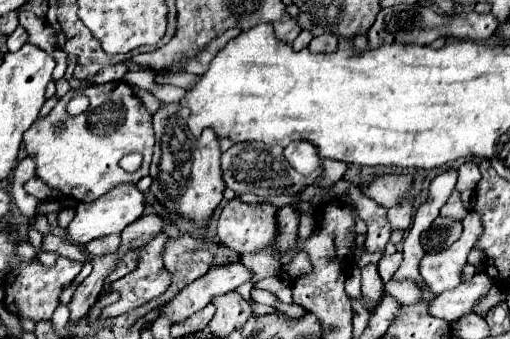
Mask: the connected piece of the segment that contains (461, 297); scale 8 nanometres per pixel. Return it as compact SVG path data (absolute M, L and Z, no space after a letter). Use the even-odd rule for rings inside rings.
M484 272L476 274L472 280L462 282L460 286L446 290L444 294L438 294L432 302L432 316L454 322L458 318L462 318L464 314L472 314L474 306L478 304L478 300L482 300L488 290L492 288L492 278Z

